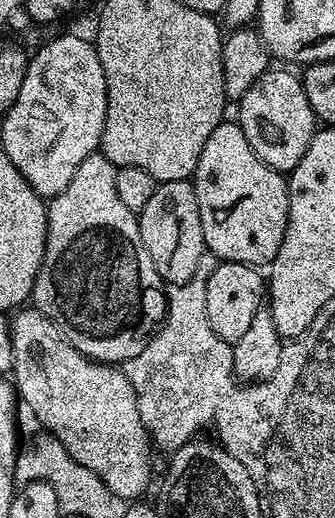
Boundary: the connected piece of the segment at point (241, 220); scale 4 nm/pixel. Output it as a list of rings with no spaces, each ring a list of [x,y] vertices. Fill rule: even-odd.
[[[225,121],[206,137],[194,176],[204,246],[217,260],[271,264],[288,224],[288,181],[254,153],[239,122]]]

